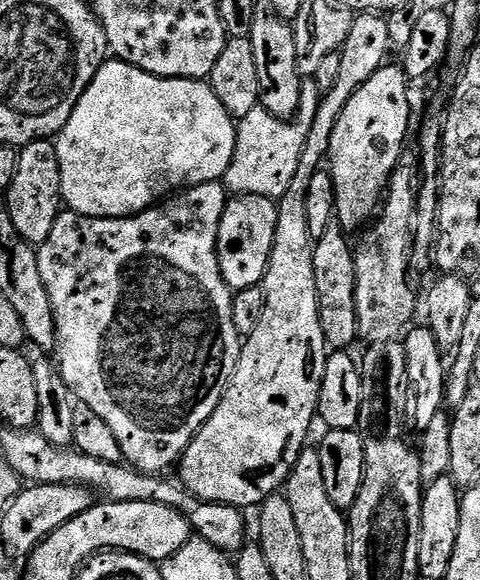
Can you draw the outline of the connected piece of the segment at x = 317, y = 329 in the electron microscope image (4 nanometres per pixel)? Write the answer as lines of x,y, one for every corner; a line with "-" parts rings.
306,89
300,93
299,107
293,121
278,118
265,109
256,108
242,115
237,122
235,151
221,181
232,195
256,194
262,198
278,200
275,235
261,283
261,316
253,332
246,335
244,342
247,343
235,362
235,371
231,374
231,383
228,384
223,399
214,403
211,415
199,429
199,433
191,439
177,462
178,481
201,502
219,502
223,506
240,508
258,507
286,483
291,472
291,457
304,450
306,442
303,441
307,438
307,429
311,426
311,418
313,422
317,414
319,384
316,375
311,375
311,365
315,362
315,342
323,342
323,333
319,324
313,280
313,238
312,235
307,235
307,186
312,178
307,174
295,174
295,168
303,149
299,136
310,132
318,112
314,92

